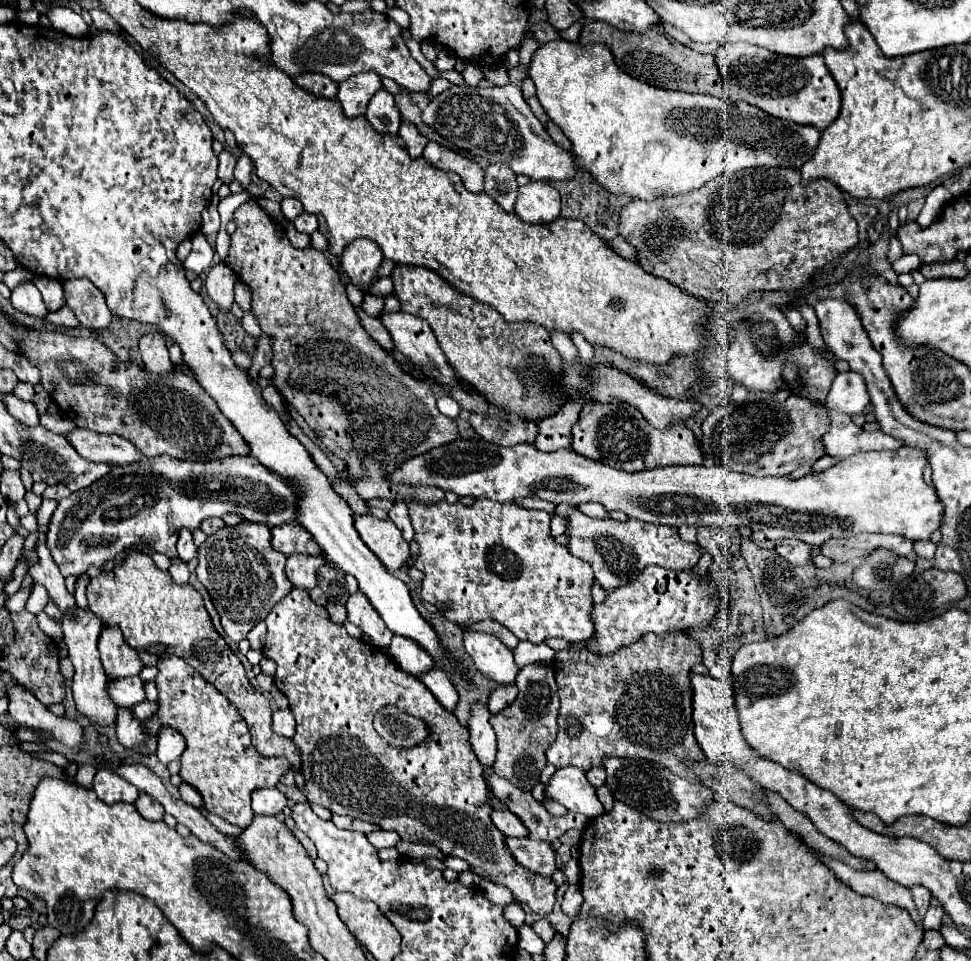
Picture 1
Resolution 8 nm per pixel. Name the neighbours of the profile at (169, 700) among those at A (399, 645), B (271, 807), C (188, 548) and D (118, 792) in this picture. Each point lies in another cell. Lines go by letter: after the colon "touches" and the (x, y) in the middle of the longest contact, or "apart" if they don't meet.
A: apart
B: touches (253, 791)
C: apart
D: apart

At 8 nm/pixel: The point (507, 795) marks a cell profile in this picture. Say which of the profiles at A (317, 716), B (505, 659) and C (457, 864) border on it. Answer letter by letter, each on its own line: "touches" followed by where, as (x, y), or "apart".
A: touches (485, 781)
B: apart
C: apart

